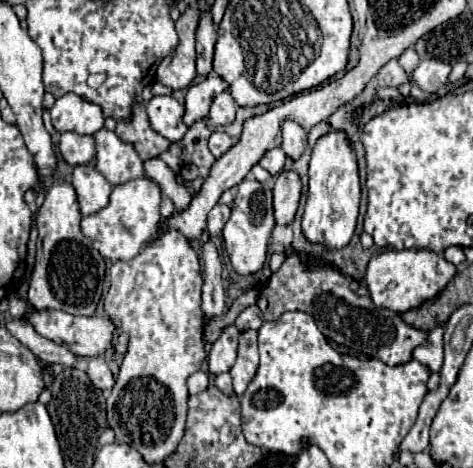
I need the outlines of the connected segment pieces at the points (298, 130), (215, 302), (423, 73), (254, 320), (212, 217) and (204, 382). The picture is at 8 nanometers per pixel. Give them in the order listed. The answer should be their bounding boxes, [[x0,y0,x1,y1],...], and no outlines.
[[282,120,306,160],[202,240,226,314],[414,60,452,92],[236,306,262,330],[206,204,230,238],[188,370,210,396]]

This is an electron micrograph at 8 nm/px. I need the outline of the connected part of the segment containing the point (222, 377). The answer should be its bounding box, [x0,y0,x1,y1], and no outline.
[214,372,232,396]

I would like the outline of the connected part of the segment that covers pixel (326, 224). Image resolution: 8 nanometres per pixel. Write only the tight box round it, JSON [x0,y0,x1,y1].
[302,132,360,250]

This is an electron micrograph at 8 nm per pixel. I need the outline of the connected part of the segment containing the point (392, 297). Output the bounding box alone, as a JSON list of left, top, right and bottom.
[364,248,456,314]

